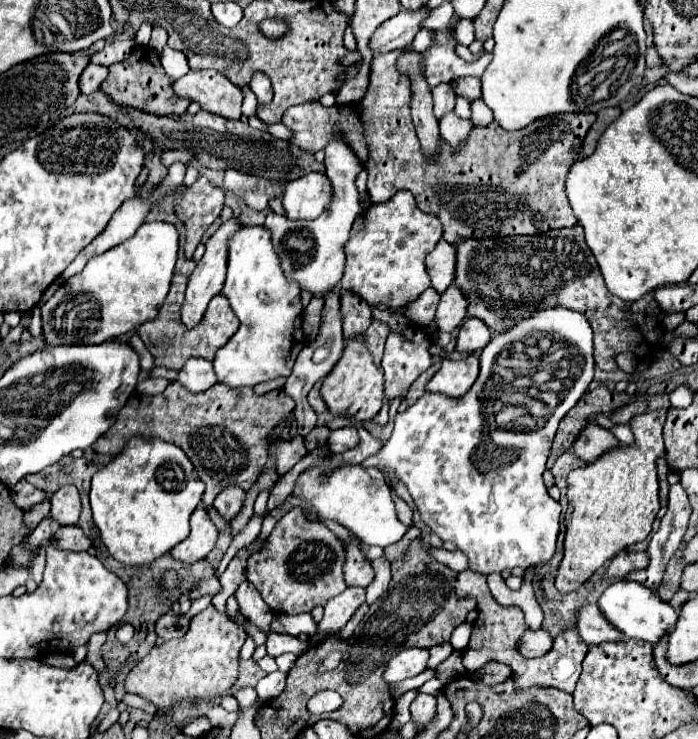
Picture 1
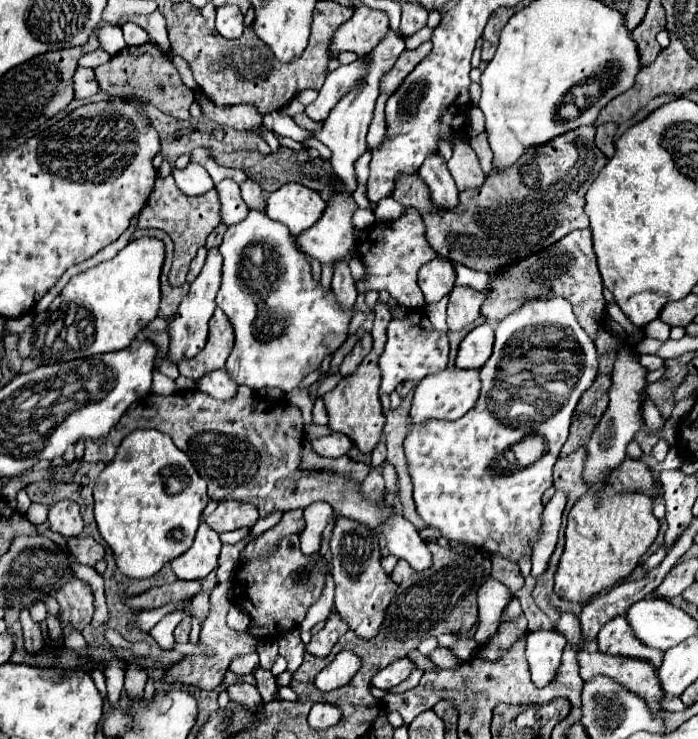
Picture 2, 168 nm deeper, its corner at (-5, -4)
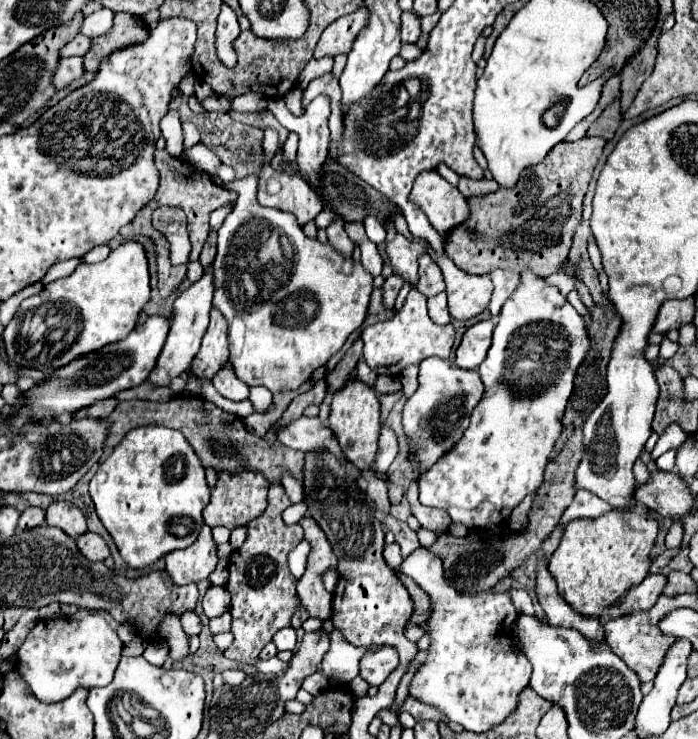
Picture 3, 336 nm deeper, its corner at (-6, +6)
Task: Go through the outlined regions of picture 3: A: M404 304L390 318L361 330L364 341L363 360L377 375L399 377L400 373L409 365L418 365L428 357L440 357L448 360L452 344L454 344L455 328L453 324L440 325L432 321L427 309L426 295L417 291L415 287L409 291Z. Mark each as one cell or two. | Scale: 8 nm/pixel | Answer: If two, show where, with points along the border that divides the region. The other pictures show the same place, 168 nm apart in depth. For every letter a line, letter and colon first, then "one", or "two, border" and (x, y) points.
A: one

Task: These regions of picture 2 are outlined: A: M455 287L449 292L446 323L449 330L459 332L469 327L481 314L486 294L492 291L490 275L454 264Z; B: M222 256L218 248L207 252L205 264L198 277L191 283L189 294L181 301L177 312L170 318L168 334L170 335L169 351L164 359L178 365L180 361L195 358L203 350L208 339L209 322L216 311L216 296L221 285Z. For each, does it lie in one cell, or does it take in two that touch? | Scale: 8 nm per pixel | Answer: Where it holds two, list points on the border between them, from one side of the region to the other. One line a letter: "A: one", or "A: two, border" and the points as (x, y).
A: two, border (456, 285), (468, 285), (486, 293)
B: one

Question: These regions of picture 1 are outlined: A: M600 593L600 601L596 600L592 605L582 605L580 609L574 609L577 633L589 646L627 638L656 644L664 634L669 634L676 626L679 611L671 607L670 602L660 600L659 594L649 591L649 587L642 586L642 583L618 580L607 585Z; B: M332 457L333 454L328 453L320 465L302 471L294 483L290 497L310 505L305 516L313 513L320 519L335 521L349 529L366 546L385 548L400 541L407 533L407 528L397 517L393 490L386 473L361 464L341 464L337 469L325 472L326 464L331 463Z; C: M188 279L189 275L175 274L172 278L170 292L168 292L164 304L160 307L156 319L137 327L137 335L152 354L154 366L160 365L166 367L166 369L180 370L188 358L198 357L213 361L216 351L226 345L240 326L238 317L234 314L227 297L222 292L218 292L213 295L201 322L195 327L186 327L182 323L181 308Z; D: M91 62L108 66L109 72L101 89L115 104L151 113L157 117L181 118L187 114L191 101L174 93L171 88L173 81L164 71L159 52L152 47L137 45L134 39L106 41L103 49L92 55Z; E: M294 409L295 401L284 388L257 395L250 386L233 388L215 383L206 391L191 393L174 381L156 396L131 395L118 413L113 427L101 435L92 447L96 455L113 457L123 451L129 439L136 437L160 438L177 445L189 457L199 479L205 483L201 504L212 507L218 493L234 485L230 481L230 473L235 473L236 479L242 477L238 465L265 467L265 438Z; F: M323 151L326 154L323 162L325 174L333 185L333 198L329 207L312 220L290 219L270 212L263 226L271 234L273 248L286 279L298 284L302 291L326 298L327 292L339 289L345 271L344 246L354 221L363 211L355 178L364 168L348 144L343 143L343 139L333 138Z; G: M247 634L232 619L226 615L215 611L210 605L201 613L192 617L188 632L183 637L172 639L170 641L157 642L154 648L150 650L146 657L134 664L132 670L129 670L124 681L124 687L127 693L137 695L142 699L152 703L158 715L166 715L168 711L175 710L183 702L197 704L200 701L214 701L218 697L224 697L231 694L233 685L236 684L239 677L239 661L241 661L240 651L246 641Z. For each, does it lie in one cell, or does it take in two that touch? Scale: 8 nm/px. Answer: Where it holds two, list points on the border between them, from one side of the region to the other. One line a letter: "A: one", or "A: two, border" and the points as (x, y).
A: two, border (595, 601), (601, 614), (624, 638)
B: one
C: one
D: two, border (136, 44), (125, 58), (108, 66)
E: one
F: one
G: one

